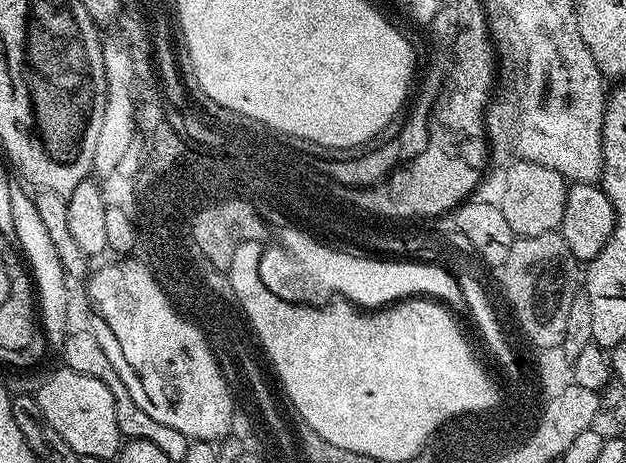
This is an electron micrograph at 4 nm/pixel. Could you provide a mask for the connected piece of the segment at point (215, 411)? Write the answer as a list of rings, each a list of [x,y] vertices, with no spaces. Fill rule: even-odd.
[[[135,257],[118,258],[118,263],[109,263],[101,267],[89,279],[89,307],[93,310],[91,330],[95,341],[107,353],[107,361],[119,373],[119,381],[127,385],[131,401],[155,417],[159,425],[171,425],[179,429],[190,441],[213,443],[221,439],[233,427],[235,419],[235,398],[230,391],[221,366],[209,348],[204,333],[197,328],[178,308],[174,300],[165,294],[154,275],[144,262]]]

